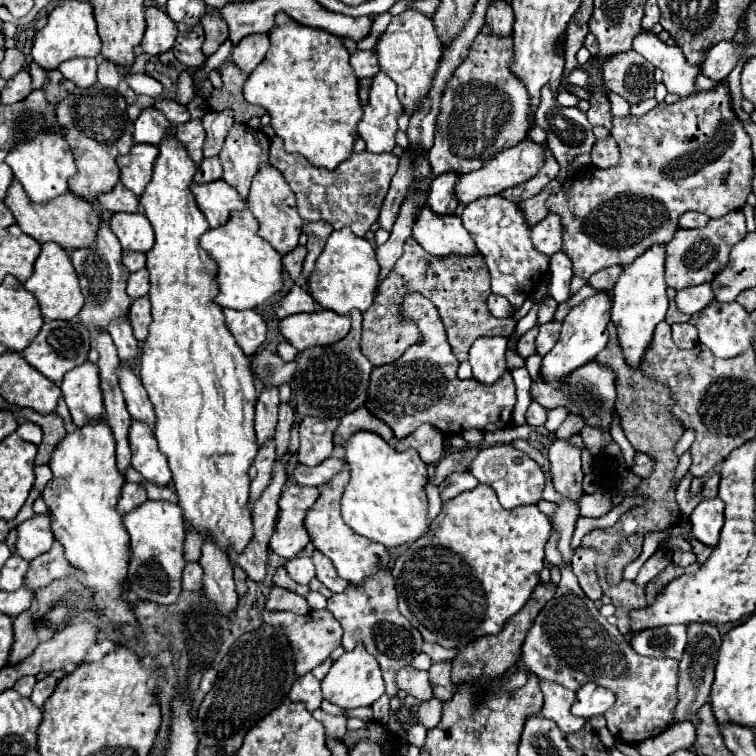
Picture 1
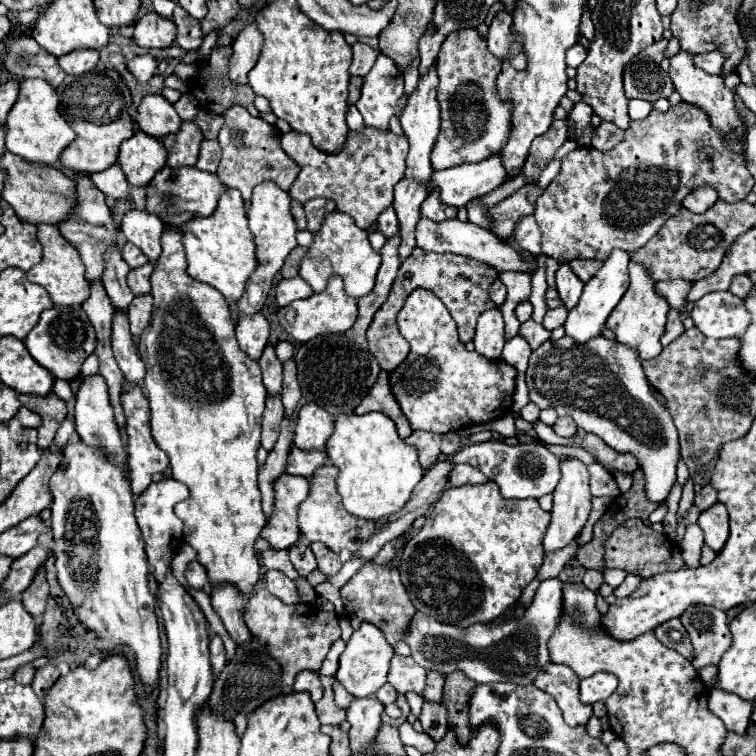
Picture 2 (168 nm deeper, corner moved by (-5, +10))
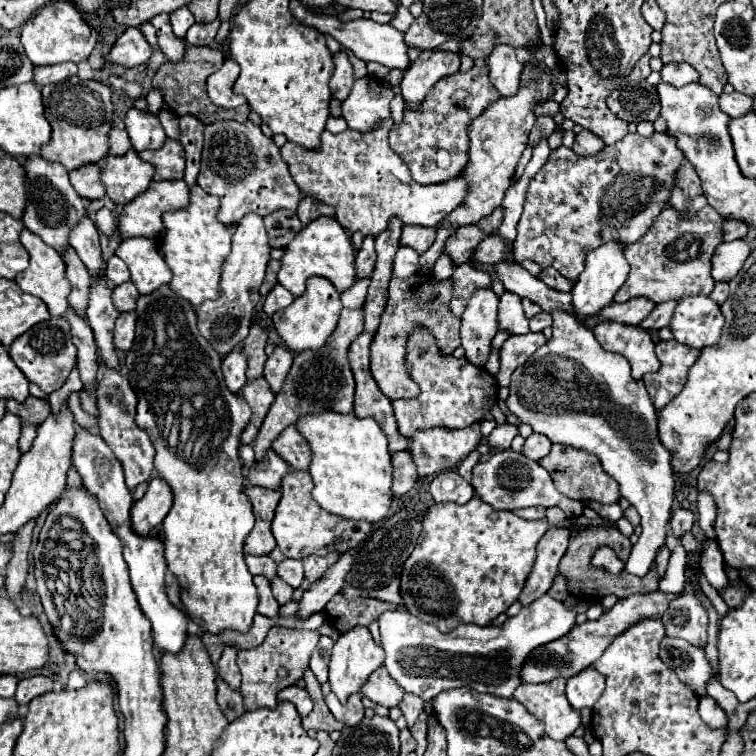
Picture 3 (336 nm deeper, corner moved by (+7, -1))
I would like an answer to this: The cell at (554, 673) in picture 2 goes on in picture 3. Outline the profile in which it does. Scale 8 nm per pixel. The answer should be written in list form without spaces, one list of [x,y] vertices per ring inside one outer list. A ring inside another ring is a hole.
[[[556,678],[544,684],[520,684],[514,692],[514,698],[546,724],[546,732],[554,740],[566,740],[580,726],[580,712],[568,704],[564,688],[566,680]]]

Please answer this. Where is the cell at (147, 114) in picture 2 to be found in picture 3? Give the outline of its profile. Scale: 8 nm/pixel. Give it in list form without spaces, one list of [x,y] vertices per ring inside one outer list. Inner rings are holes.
[[[130,108],[124,122],[126,122],[126,132],[128,132],[136,152],[156,150],[166,140],[164,128],[156,114],[150,114],[150,112],[138,110],[138,108]]]

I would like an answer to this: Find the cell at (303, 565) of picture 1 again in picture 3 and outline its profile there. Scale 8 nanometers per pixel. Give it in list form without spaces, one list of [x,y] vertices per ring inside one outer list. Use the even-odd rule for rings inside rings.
[[[284,558],[278,564],[278,576],[288,582],[292,588],[298,588],[304,582],[304,570],[302,570],[302,560],[290,560]]]

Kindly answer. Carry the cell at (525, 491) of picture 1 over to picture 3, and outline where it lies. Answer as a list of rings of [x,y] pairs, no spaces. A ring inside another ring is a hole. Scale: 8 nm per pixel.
[[[502,450],[502,452],[496,452],[488,462],[478,462],[472,470],[472,486],[476,494],[496,510],[518,510],[518,508],[530,508],[530,506],[544,506],[544,508],[560,506],[568,512],[572,510],[574,518],[578,518],[584,510],[584,504],[580,500],[564,498],[556,490],[550,474],[538,462],[514,450]]]

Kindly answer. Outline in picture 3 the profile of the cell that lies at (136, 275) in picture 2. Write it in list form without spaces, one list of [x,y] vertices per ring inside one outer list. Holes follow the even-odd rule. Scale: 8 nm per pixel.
[[[124,282],[114,288],[112,300],[118,312],[132,312],[136,308],[136,298],[138,298],[138,288],[132,282]]]

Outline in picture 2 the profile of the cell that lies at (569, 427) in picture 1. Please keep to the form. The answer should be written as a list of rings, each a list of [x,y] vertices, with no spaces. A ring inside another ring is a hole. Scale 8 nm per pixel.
[[[560,417],[560,419],[556,419],[556,423],[552,425],[552,429],[554,429],[554,433],[558,437],[572,437],[576,433],[576,425],[574,425],[572,417]]]

